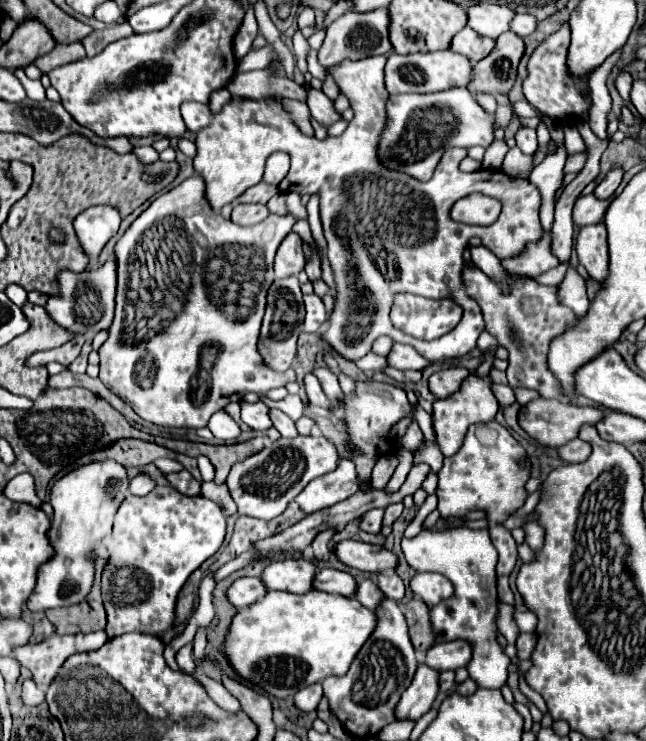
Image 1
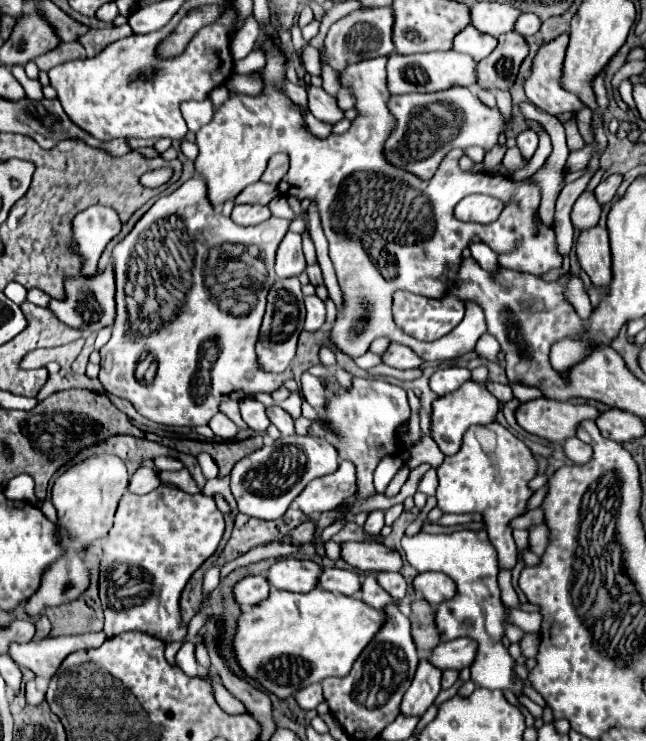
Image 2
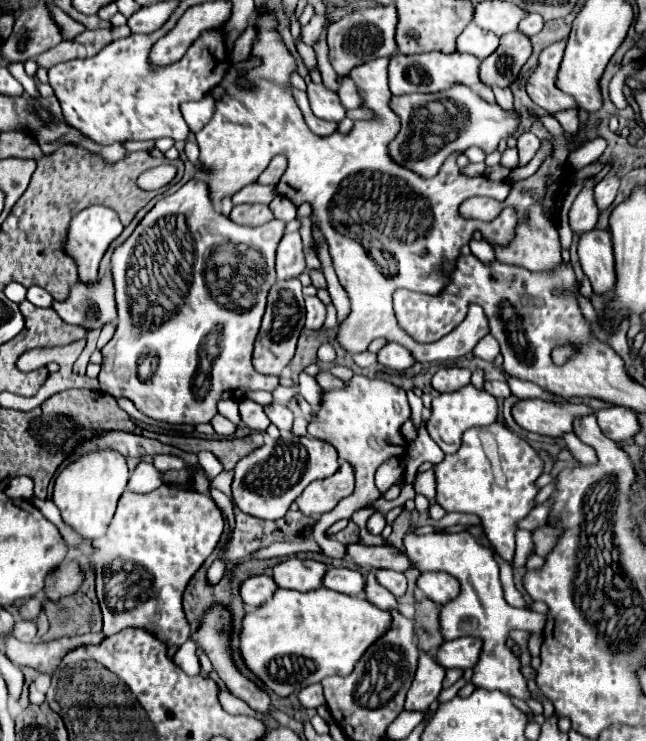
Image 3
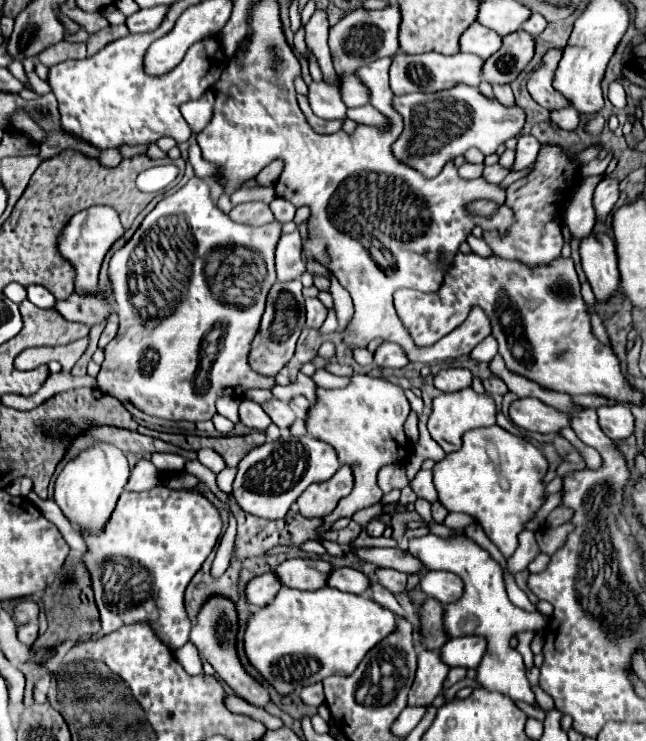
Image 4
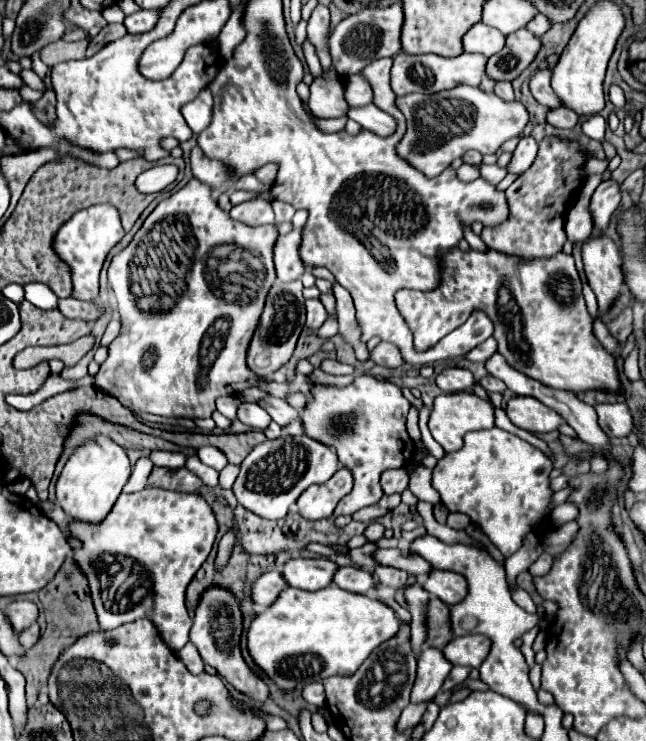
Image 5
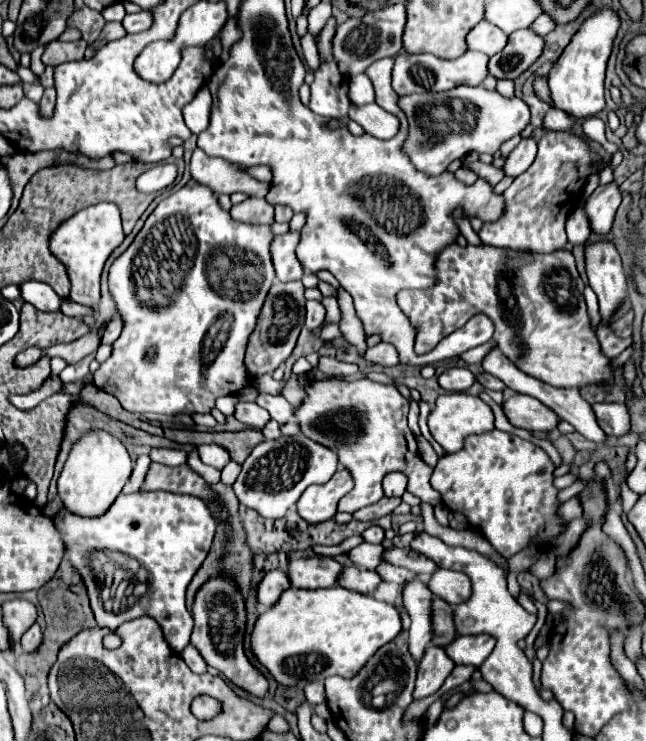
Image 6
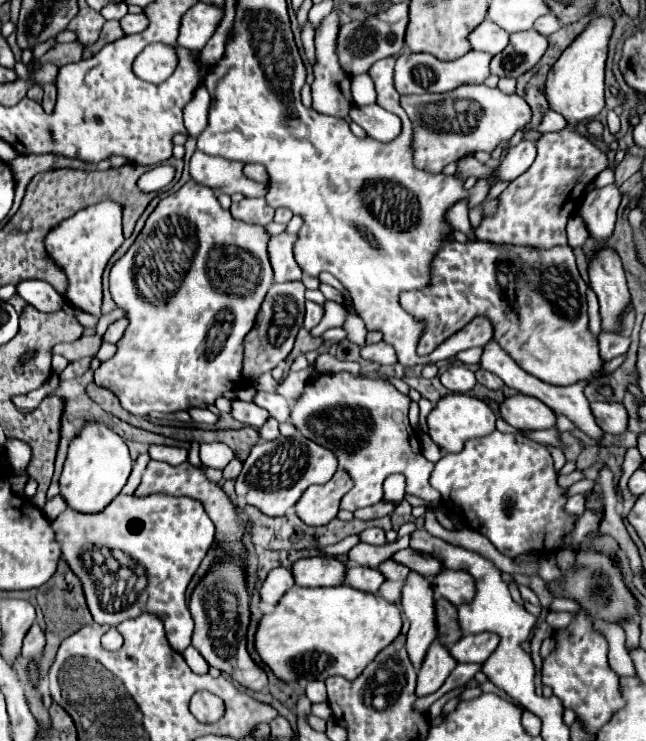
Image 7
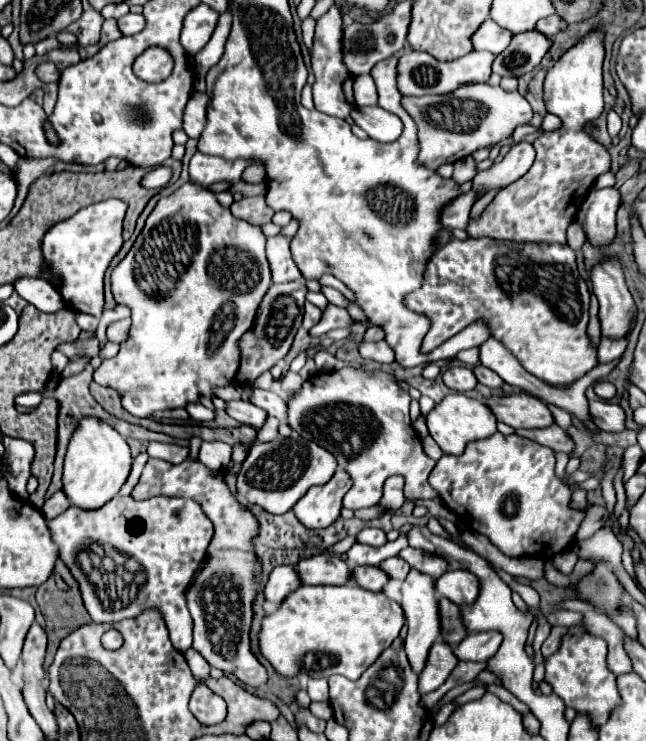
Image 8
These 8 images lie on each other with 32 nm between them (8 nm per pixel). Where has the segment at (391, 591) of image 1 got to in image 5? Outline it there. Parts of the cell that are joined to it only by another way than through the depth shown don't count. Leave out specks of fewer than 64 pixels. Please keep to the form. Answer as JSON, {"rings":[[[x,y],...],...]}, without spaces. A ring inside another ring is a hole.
{"rings":[[[376,566],[374,574],[378,576],[380,584],[394,586],[394,588],[406,588],[408,572],[404,572],[404,570],[398,570],[398,568],[388,568],[388,566]]]}

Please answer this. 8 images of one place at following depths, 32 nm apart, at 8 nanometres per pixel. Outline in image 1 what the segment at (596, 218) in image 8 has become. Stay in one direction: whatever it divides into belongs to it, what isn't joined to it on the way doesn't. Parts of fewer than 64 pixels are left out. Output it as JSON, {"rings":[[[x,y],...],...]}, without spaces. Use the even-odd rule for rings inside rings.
{"rings":[[[614,166],[608,170],[608,174],[602,178],[602,182],[594,188],[594,194],[598,198],[610,198],[616,192],[620,182],[622,182],[622,170],[618,166]]]}

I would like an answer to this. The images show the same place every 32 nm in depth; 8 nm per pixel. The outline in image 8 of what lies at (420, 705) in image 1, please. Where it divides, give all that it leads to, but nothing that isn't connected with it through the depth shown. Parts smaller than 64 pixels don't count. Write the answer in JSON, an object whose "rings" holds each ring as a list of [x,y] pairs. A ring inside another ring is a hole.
{"rings":[[[437,640],[431,647],[425,667],[418,677],[418,692],[428,694],[444,684],[448,674],[458,664],[452,648],[444,641]]]}

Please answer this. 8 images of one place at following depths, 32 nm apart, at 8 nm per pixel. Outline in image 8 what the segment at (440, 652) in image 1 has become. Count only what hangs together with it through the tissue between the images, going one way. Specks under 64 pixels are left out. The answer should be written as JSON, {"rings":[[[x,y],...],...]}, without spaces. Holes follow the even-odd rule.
{"rings":[[[498,632],[468,634],[458,646],[454,646],[454,656],[458,660],[468,660],[468,662],[486,662],[496,654],[500,642],[502,636]]]}

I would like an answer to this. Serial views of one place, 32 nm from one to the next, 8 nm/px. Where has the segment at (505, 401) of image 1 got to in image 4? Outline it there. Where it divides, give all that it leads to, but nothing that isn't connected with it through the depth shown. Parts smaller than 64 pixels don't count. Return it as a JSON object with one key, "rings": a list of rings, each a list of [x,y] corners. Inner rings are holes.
{"rings":[[[498,378],[484,380],[484,390],[486,390],[488,394],[492,394],[492,396],[496,396],[496,394],[504,396],[504,394],[508,394],[508,386],[506,386],[502,380],[498,380]]]}

